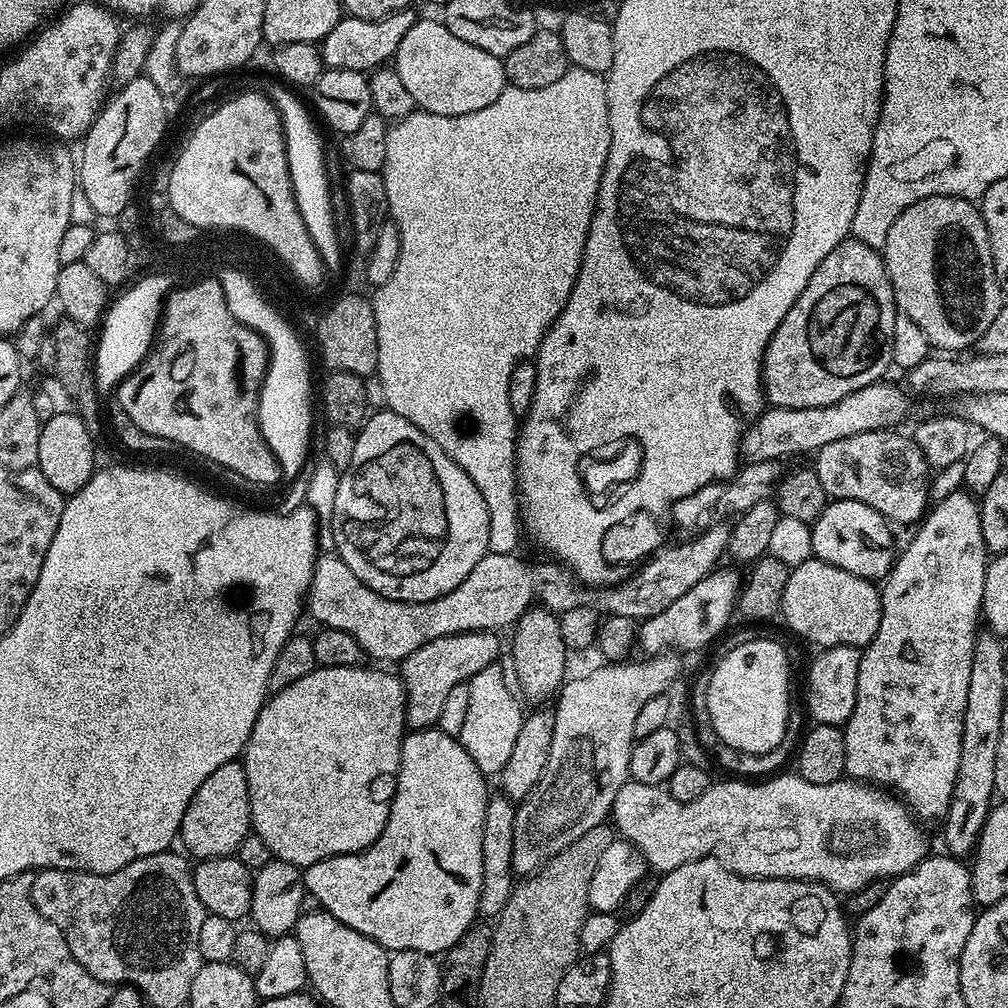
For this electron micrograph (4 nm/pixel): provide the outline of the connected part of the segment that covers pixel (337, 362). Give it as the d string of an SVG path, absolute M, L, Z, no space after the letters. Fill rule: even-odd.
M344 296L334 301L316 324L316 340L320 343L320 356L329 364L329 369L365 378L375 377L378 366L378 326L374 322L374 310L369 297Z

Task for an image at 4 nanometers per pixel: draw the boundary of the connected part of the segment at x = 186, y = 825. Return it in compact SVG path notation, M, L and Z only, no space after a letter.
M235 759L226 762L226 766L218 766L218 770L198 786L194 798L190 798L190 806L186 806L186 814L182 814L178 840L181 845L184 843L183 851L189 857L196 856L197 861L213 860L233 855L242 838L250 835L251 826L246 770L243 763Z

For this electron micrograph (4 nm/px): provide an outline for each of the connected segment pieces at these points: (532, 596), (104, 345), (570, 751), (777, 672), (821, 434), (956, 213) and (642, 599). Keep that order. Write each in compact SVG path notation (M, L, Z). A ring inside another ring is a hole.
M489 552L482 558L482 562L478 562L478 566L474 566L474 570L470 570L470 574L466 574L466 578L461 584L454 586L454 590L450 590L450 594L442 594L442 598L434 598L430 602L402 602L401 600L391 600L370 590L357 578L354 570L350 570L350 566L346 566L346 562L342 562L340 556L320 554L316 557L312 585L308 588L306 612L307 615L309 612L317 620L317 625L334 630L346 630L346 634L350 634L350 638L356 639L358 646L362 646L365 657L372 659L373 656L376 659L373 661L376 662L384 662L380 660L399 662L410 654L414 654L414 650L418 650L418 646L422 646L434 638L453 636L459 632L486 632L501 630L500 628L504 627L507 629L509 626L515 625L520 615L537 602L557 614L567 614L581 607L579 604L582 584L571 568L563 567L556 562L527 564L526 561L519 560L518 557L519 555L516 554Z
M156 270L153 271L151 274L144 274L139 277L139 280L137 281L137 290L130 290L129 288L125 289L121 294L121 296L117 298L117 300L115 297L115 299L111 301L110 307L107 309L107 311L105 311L104 319L102 321L102 327L99 329L99 332L101 331L100 340L98 336L98 343L95 345L94 348L94 371L95 371L96 390L100 394L105 394L105 392L108 391L109 391L108 393L111 393L113 389L115 389L117 385L119 385L120 381L126 379L126 377L128 377L128 375L130 375L131 372L133 372L136 369L136 367L138 367L142 363L142 361L144 361L144 357L148 355L155 341L156 333L160 326L160 317L161 317L161 312L163 310L160 303L160 297L164 295L164 290L167 288L167 286L168 286L168 282L163 281L163 279L161 278L161 271Z
M669 650L663 654L652 654L644 659L648 660L640 660L637 664L632 664L633 662L601 663L601 668L592 668L585 676L580 676L577 680L569 679L555 697L554 711L556 717L554 718L554 742L550 742L550 762L546 762L544 773L540 781L537 782L536 789L524 800L519 801L516 810L512 871L517 877L523 878L539 872L558 853L569 848L574 842L578 842L578 838L582 838L582 834L594 830L594 826L605 823L606 817L611 813L612 803L618 794L618 790L622 790L622 786L628 783L630 779L628 767L630 766L630 754L632 753L632 745L634 743L634 721L637 720L638 713L641 712L642 706L646 706L646 702L650 702L650 698L658 698L659 696L665 695L669 688L672 687L674 681L681 679L682 676L682 672L680 672L681 657L675 651Z
M744 640L736 644L716 665L708 676L708 688L703 689L706 698L706 710L710 714L712 729L734 750L750 754L762 754L774 750L786 734L790 722L788 716L788 656L776 640Z
M881 378L875 384L862 386L862 390L854 390L830 406L765 407L740 436L741 457L749 464L767 460L784 462L787 456L798 456L802 452L815 454L822 446L830 446L830 442L838 442L838 438L850 438L850 434L895 429L908 412L909 393L886 381Z
M931 196L914 202L914 206L902 210L902 214L894 218L894 226L890 226L890 234L886 234L882 255L899 315L911 318L926 333L929 345L941 353L960 354L971 344L972 347L979 345L982 334L990 330L990 322L998 318L998 310L1006 303L1005 293L1001 292L994 274L986 222L979 207L971 200Z
M721 522L680 542L684 544L676 544L673 548L661 547L636 568L636 576L628 576L600 592L600 604L605 608L603 611L609 616L628 616L637 622L646 621L654 614L662 614L662 610L666 610L666 606L671 606L677 598L682 598L686 590L698 586L702 578L716 571L723 561L720 559L725 559L728 551L729 531L729 525Z

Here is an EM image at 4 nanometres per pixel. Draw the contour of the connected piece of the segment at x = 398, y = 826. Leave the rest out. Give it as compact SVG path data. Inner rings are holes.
M439 726L430 728L417 728L409 731L402 742L400 751L400 768L396 772L396 793L390 806L390 818L378 834L378 838L366 850L354 854L342 854L331 856L322 862L314 862L309 868L303 869L304 886L309 897L317 900L319 907L329 912L338 922L350 926L352 930L358 930L358 934L366 934L366 938L374 938L389 953L402 950L426 951L433 954L443 954L466 934L468 928L477 923L476 916L480 912L480 891L482 890L482 874L484 863L482 862L482 834L484 833L484 819L486 818L486 806L490 799L488 792L489 781L484 772L474 766L474 758L466 754L466 750L460 744L457 737L446 734Z

